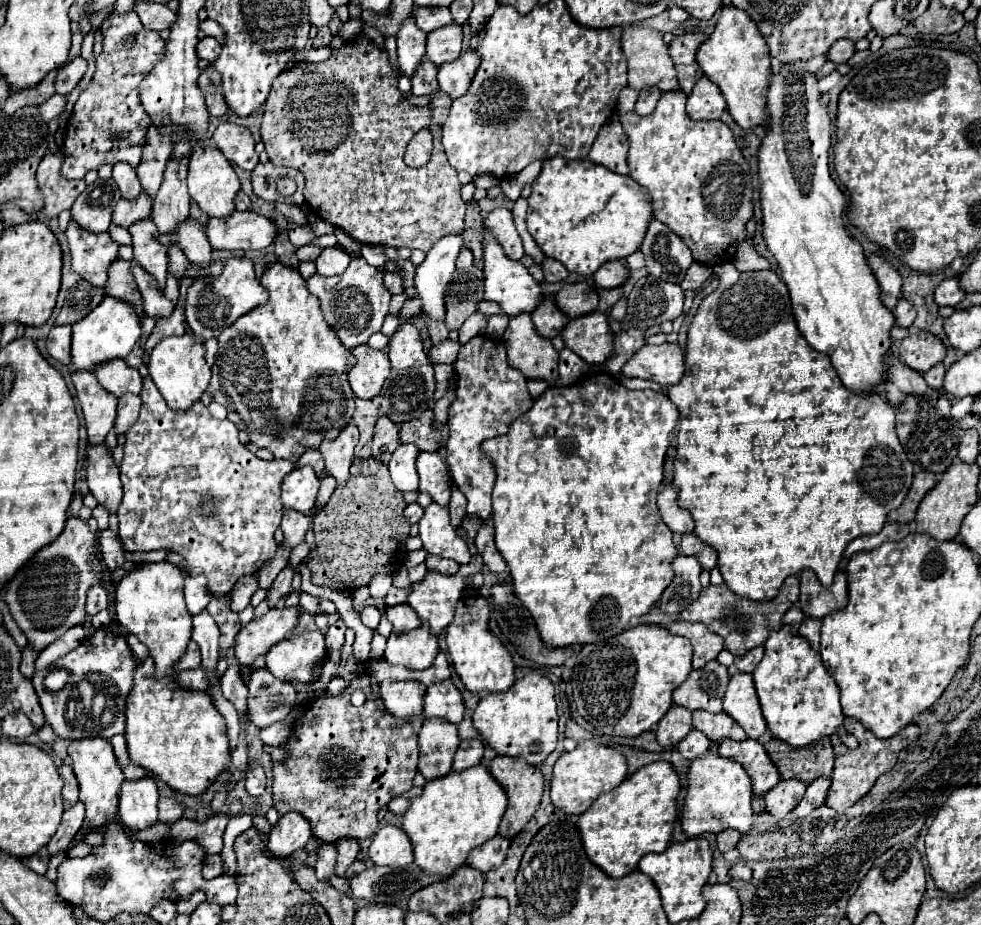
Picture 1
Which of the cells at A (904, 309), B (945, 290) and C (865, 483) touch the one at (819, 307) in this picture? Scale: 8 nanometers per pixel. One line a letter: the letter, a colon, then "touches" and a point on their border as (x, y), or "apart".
A: touches (893, 316)
B: apart
C: touches (815, 348)

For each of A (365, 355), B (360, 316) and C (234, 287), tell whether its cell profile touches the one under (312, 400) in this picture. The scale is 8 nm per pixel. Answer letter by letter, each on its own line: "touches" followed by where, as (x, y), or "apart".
A: touches (348, 373)
B: touches (324, 317)
C: touches (249, 310)

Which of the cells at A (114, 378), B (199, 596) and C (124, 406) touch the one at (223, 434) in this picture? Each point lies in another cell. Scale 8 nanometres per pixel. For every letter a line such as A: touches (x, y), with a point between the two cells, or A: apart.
A: touches (141, 386)
B: touches (207, 582)
C: touches (138, 415)

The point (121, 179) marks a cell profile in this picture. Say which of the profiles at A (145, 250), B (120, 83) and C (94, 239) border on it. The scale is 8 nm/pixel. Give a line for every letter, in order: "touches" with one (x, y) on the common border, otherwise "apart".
A: apart
B: touches (125, 162)
C: apart

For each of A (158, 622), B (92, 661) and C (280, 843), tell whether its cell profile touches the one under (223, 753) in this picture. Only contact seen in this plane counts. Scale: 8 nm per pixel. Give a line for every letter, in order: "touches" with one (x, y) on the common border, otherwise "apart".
A: touches (154, 670)
B: touches (128, 697)
C: apart

